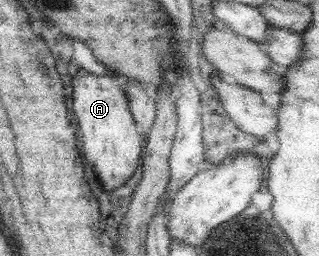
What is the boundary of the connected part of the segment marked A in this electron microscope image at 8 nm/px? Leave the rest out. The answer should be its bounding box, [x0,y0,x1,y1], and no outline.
[71,68,156,194]

